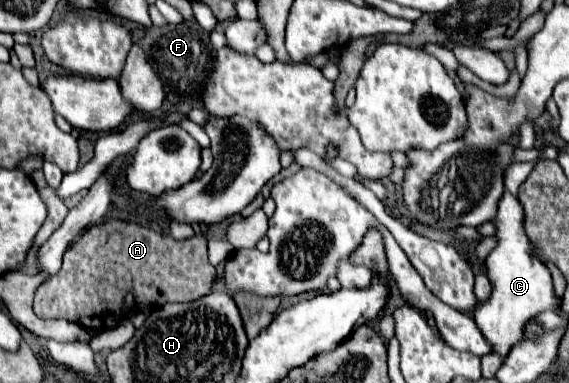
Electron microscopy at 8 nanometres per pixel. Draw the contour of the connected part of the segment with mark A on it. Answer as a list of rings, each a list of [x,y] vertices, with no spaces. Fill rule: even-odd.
[[[105,221],[103,225],[89,227],[83,231],[83,235],[65,251],[63,265],[57,275],[43,281],[35,291],[33,311],[41,319],[65,319],[75,321],[85,329],[91,331],[107,331],[119,325],[125,313],[125,297],[133,293],[135,305],[141,307],[157,307],[157,301],[163,293],[163,305],[173,301],[195,301],[203,295],[207,295],[215,283],[215,267],[207,261],[207,241],[201,235],[195,235],[193,239],[177,241],[171,235],[163,235],[161,231],[155,231],[147,225],[137,223],[117,223],[117,221]]]

